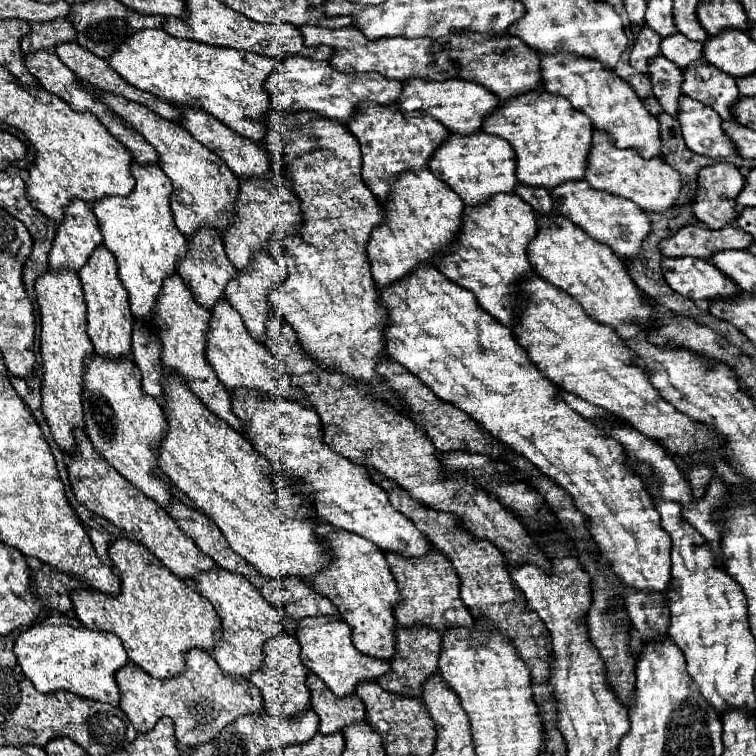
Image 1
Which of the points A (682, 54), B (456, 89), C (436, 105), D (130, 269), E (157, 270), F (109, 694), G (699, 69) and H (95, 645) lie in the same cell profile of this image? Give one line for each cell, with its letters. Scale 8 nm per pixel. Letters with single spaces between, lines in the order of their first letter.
A
B C
D E
F H
G

